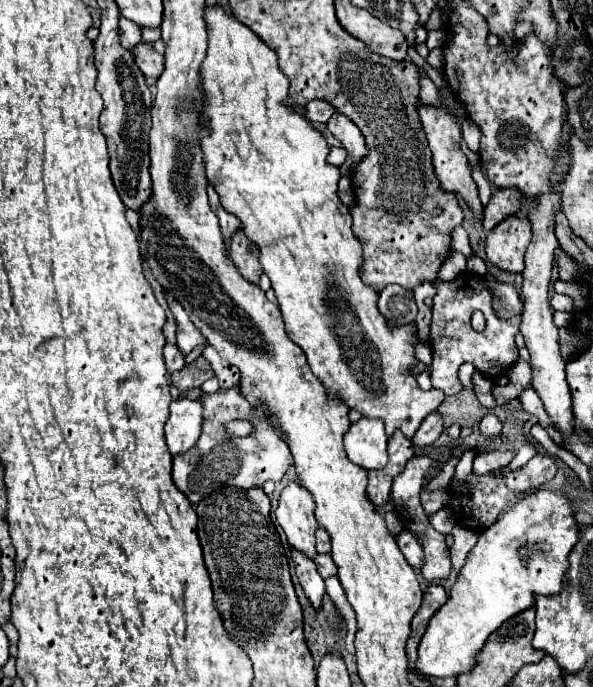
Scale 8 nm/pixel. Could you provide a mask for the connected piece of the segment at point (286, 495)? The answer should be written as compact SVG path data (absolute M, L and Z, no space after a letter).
M290 482L280 496L276 518L288 538L288 544L304 556L314 558L314 532L318 528L318 522L314 518L312 494L298 482Z

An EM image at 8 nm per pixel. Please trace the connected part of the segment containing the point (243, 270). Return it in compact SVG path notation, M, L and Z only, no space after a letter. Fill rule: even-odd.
M238 232L232 238L228 252L230 252L230 258L232 258L234 266L238 268L240 276L252 284L258 284L262 268L260 268L260 252L256 252L254 244L248 242L242 232Z

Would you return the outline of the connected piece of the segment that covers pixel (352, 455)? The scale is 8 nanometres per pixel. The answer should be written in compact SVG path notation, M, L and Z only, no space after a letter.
M360 418L344 436L348 458L364 470L380 470L388 462L384 422L380 418Z

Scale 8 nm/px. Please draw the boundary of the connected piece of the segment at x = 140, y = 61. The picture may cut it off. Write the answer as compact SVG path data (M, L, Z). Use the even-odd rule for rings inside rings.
M140 42L134 48L134 58L136 58L136 64L144 72L146 78L154 78L156 80L162 74L162 70L164 70L164 56L158 54L152 44Z

